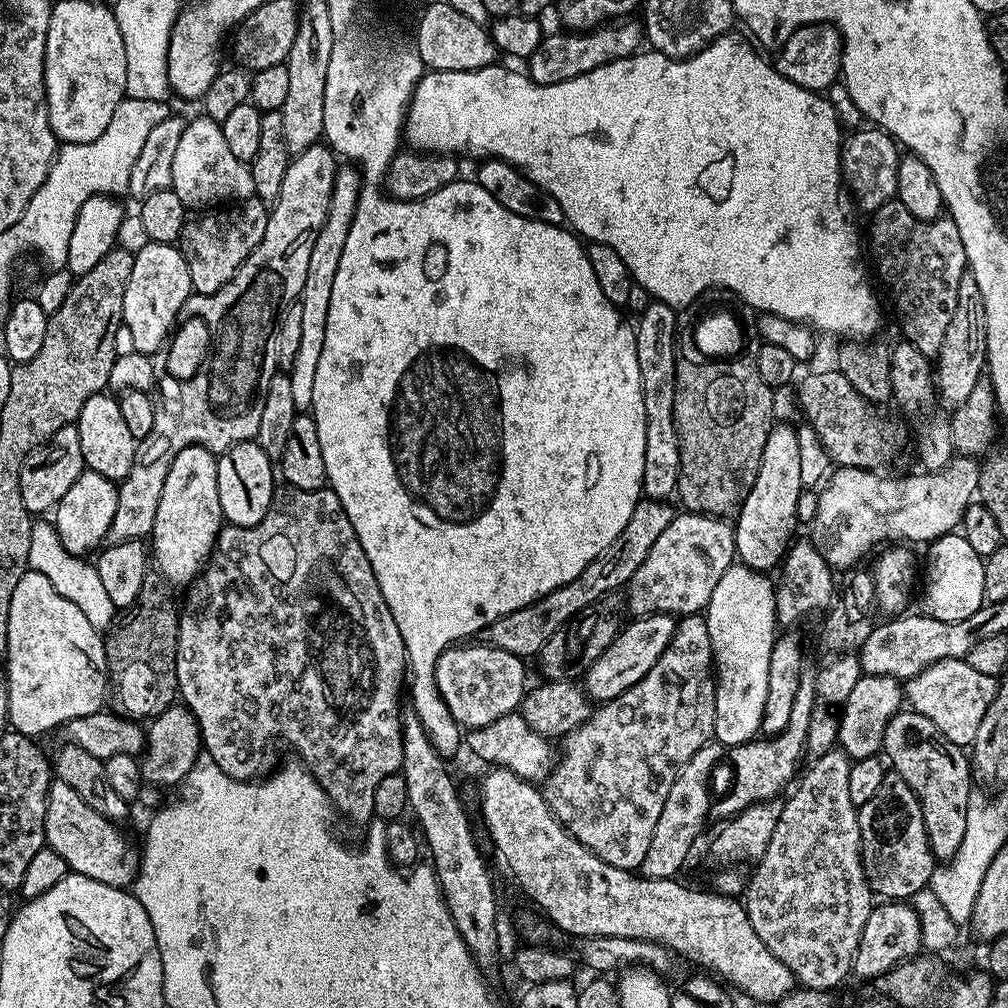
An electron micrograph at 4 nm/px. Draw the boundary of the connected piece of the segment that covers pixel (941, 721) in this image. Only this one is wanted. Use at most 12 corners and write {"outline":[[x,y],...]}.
{"outline":[[967,659],[907,680],[907,707],[971,746],[997,677]]}

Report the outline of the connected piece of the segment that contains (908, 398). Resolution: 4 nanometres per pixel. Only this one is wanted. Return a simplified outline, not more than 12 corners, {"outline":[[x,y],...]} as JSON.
{"outline":[[913,344],[891,349],[892,397],[912,419],[920,468],[954,458],[934,364]]}

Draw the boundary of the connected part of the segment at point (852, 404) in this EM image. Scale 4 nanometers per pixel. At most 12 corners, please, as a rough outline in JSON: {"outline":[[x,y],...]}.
{"outline":[[838,369],[797,383],[829,459],[880,472],[904,440]]}

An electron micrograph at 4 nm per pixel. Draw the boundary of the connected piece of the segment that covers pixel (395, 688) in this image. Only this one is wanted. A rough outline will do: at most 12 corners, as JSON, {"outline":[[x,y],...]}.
{"outline":[[330,487],[225,523],[179,699],[231,780],[297,752],[367,825],[398,622]]}

